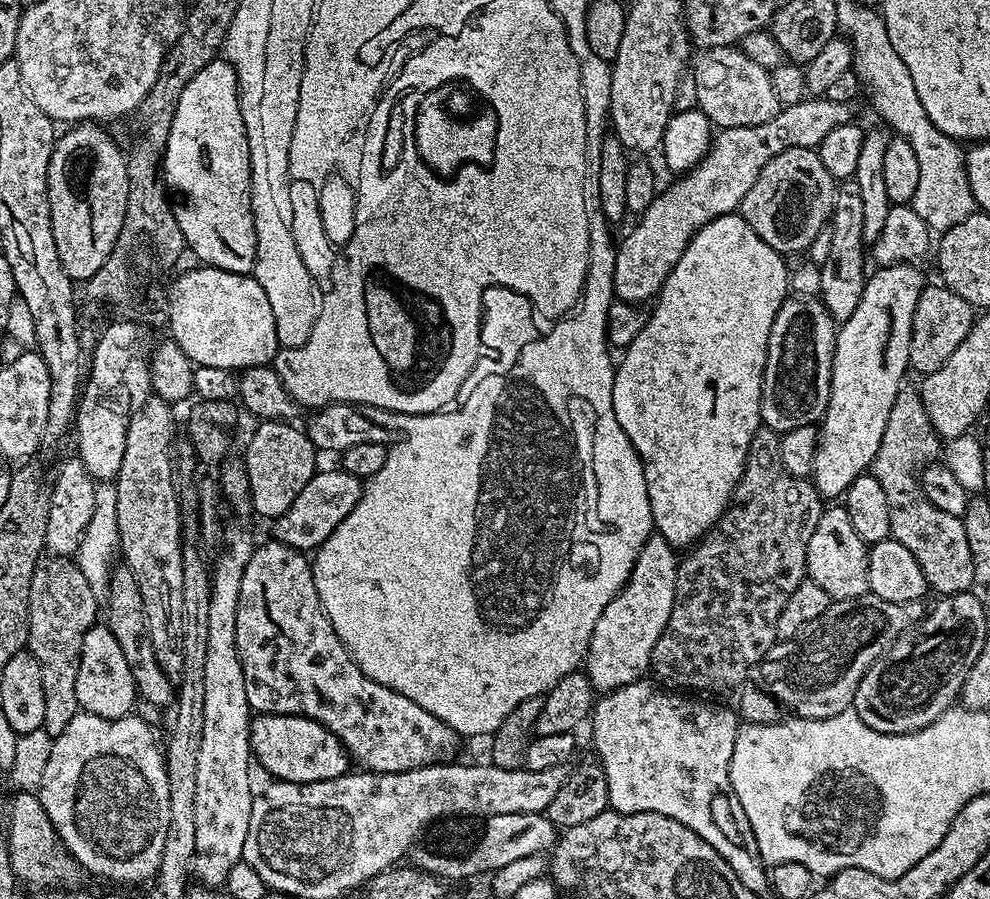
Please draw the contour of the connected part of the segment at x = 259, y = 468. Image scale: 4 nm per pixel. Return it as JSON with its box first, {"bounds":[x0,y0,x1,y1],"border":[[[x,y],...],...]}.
{"bounds":[242,420,318,518],"border":[[[265,420],[257,425],[248,440],[242,465],[249,480],[251,511],[255,515],[275,518],[290,508],[290,502],[302,494],[302,486],[306,486],[318,471],[318,450],[310,442],[307,431],[303,427],[295,428],[295,423]]]}

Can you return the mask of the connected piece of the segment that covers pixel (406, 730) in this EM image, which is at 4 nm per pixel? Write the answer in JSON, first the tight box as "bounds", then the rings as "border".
{"bounds":[237,538,462,772],"border":[[[275,538],[269,539],[269,541],[269,544],[260,544],[254,548],[252,557],[246,563],[245,574],[242,576],[241,593],[238,594],[237,652],[241,658],[241,668],[245,672],[246,698],[249,700],[251,711],[256,714],[275,714],[277,716],[305,716],[316,720],[343,742],[349,757],[355,763],[357,760],[360,763],[357,765],[361,769],[370,772],[405,772],[411,768],[427,768],[430,764],[446,764],[455,761],[457,759],[456,747],[462,743],[458,733],[446,722],[434,718],[434,714],[430,714],[430,710],[422,710],[422,706],[418,706],[418,702],[410,702],[410,698],[374,682],[357,666],[351,654],[348,653],[348,647],[340,641],[338,634],[332,629],[330,618],[324,612],[322,602],[318,598],[318,590],[314,586],[314,574],[309,557],[299,548],[281,544]]]}

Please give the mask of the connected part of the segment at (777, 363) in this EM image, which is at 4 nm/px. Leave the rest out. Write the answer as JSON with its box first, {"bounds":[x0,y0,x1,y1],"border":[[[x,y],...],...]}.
{"bounds":[760,295,838,433],"border":[[[789,295],[784,301],[784,305],[778,310],[774,318],[774,326],[770,330],[770,342],[768,343],[768,353],[766,354],[766,366],[764,367],[764,389],[760,392],[760,419],[763,427],[772,428],[775,432],[785,433],[794,430],[796,427],[806,426],[807,424],[815,425],[821,419],[822,409],[828,404],[830,398],[830,378],[832,377],[832,355],[836,345],[836,334],[838,328],[834,323],[832,315],[824,309],[824,302],[819,298],[811,296],[794,296]]]}

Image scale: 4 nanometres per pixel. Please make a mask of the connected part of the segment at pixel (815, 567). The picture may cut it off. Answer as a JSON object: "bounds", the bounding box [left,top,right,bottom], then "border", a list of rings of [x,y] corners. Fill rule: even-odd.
{"bounds":[806,506,869,601],"border":[[[843,506],[825,507],[818,518],[818,526],[814,526],[814,534],[810,534],[810,546],[806,554],[807,579],[818,582],[818,586],[822,586],[822,590],[826,590],[826,594],[833,601],[867,596],[868,549],[869,545],[862,538],[858,538],[854,525],[850,523],[850,514]]]}

